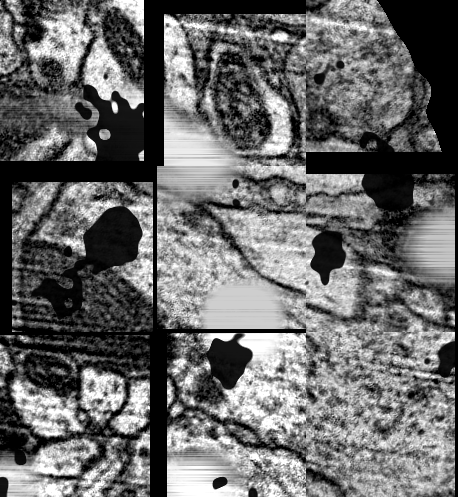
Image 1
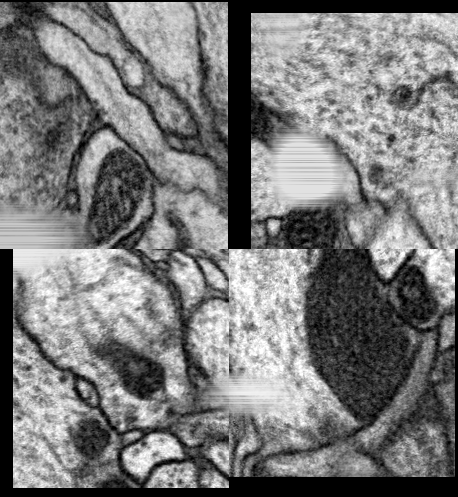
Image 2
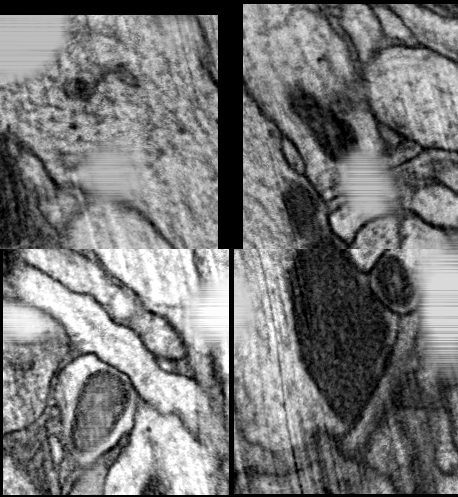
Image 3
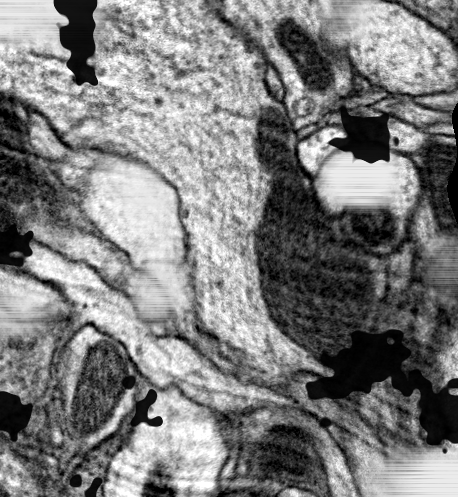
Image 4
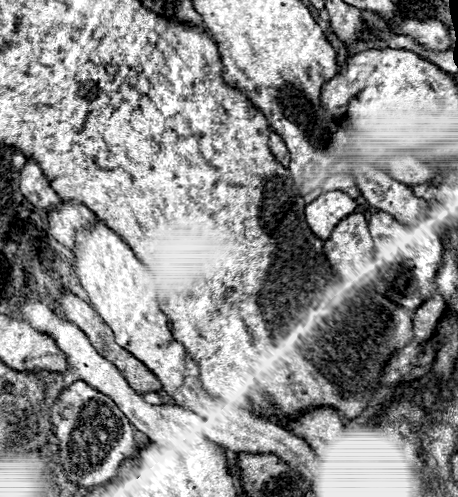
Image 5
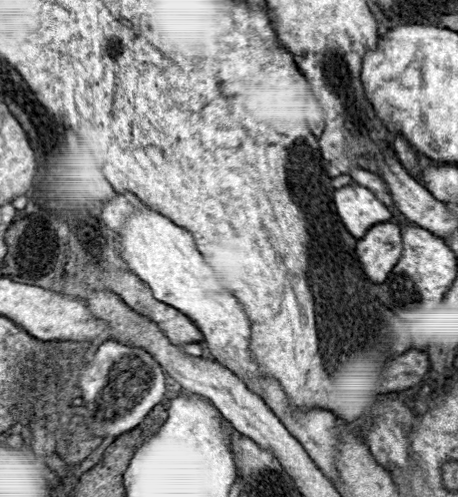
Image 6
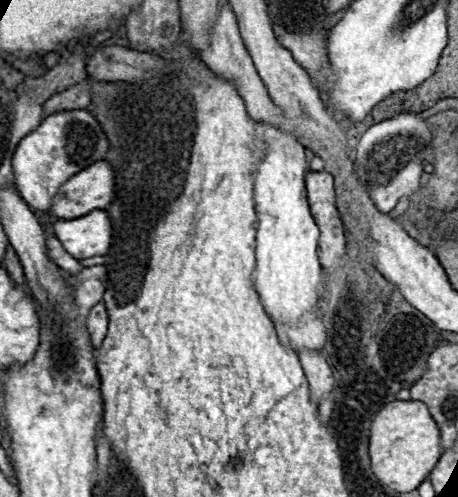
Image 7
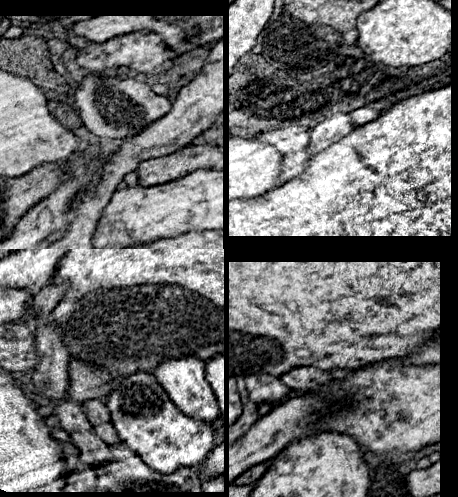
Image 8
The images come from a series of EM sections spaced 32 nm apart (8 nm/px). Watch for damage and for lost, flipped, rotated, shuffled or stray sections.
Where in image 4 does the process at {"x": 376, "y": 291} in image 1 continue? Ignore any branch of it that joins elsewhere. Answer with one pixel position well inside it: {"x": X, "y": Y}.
{"x": 82, "y": 162}

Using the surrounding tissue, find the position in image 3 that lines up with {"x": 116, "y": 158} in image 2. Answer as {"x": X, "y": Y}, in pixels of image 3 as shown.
{"x": 98, "y": 378}

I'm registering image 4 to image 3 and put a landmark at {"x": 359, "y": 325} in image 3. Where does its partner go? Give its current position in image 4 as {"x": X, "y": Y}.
{"x": 338, "y": 284}

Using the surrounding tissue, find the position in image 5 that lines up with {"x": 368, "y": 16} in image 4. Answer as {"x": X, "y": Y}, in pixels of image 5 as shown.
{"x": 374, "y": 67}

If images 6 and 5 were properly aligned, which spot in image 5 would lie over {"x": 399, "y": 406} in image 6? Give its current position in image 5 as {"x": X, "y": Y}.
{"x": 404, "y": 401}

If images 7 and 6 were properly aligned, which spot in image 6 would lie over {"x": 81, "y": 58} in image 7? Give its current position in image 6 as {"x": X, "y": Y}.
{"x": 434, "y": 362}

